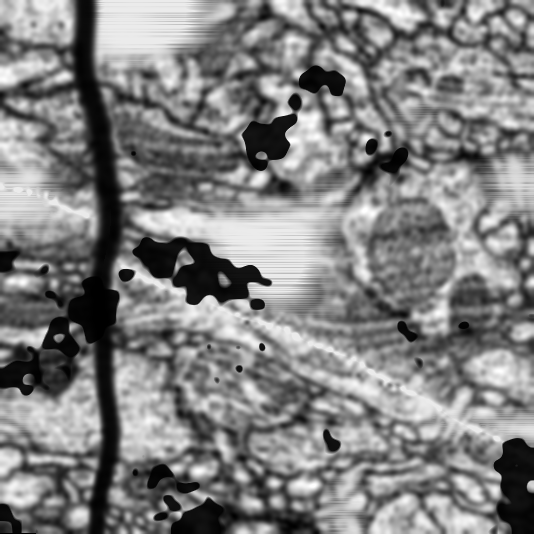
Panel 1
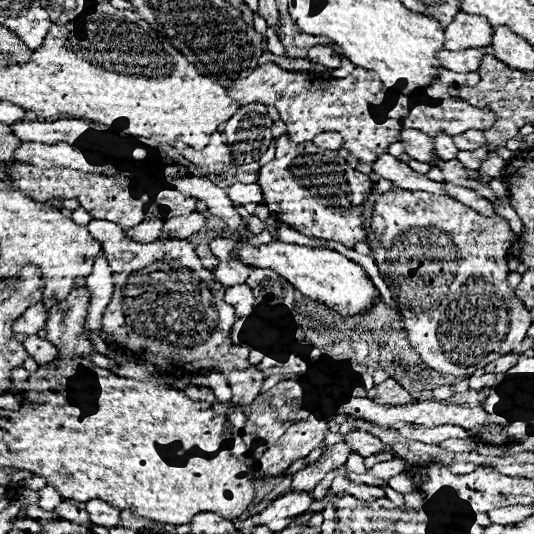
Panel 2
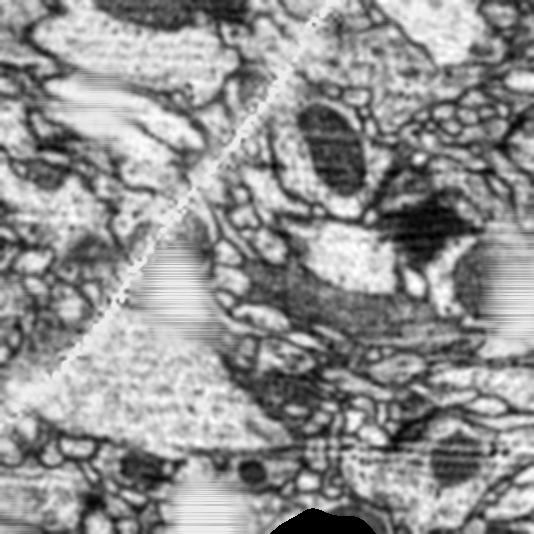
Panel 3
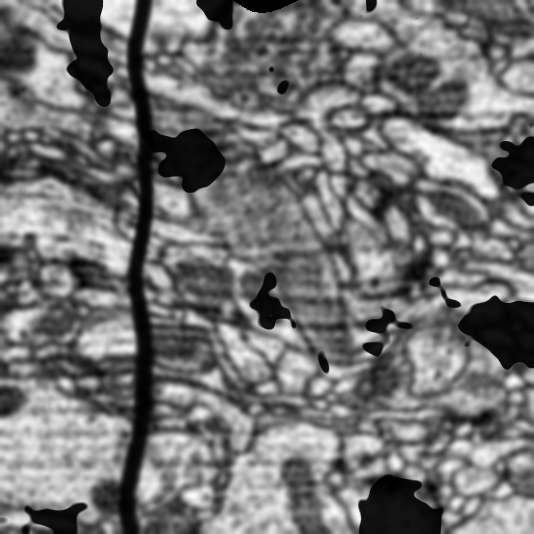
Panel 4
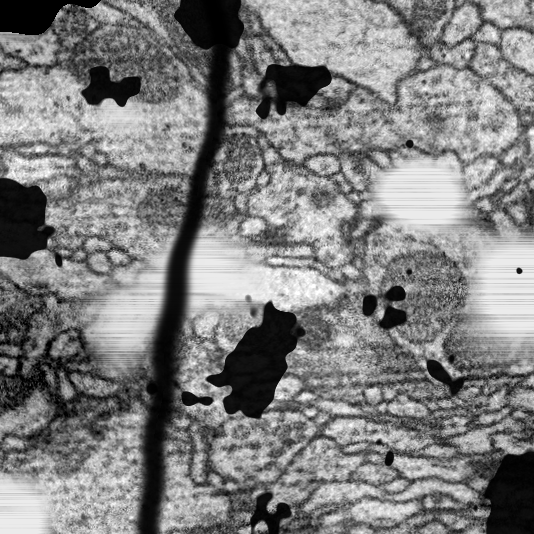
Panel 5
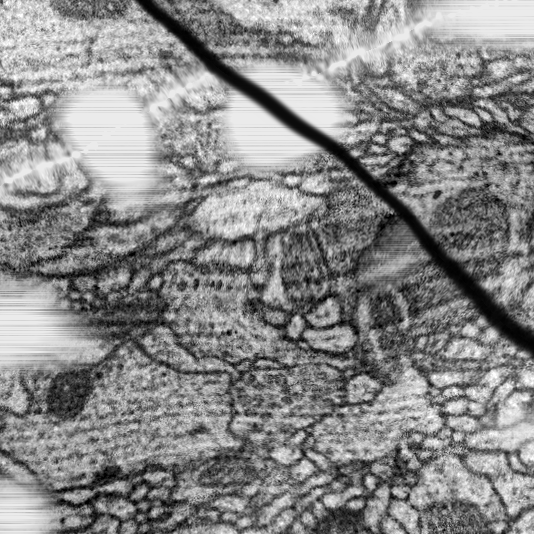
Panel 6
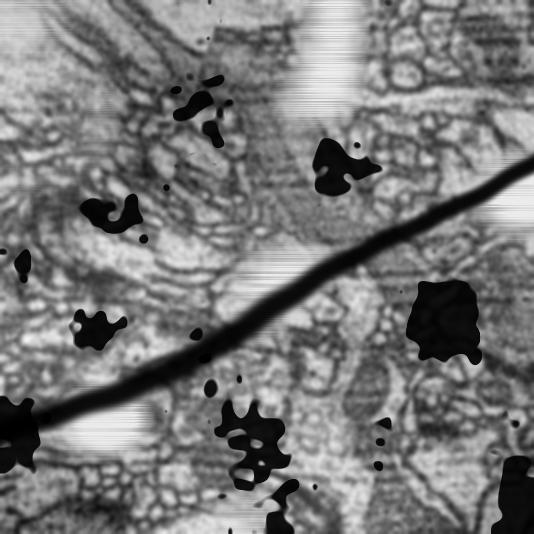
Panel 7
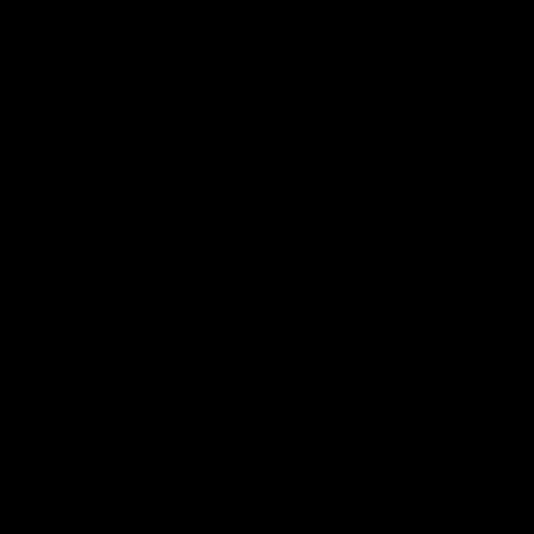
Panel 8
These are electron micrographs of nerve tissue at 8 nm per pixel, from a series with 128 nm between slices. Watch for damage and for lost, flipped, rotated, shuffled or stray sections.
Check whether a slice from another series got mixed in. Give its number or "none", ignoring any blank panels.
none

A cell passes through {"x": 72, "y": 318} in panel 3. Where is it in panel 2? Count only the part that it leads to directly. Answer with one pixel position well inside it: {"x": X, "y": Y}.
{"x": 67, "y": 319}

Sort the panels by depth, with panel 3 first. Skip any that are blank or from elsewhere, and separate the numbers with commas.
3, 2, 5, 1, 6, 7, 4

